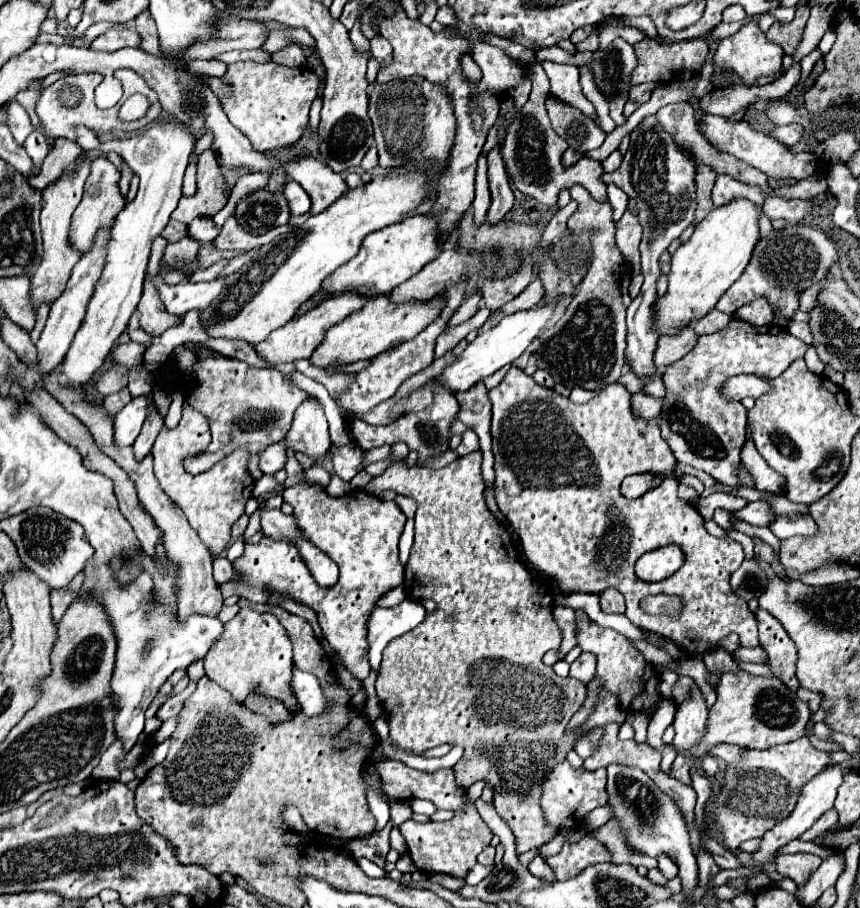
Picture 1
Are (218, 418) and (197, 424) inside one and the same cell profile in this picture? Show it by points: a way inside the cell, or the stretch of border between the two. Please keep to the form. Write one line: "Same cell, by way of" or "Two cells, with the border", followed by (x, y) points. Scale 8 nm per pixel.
Two cells, with the border (186, 405), (199, 410), (199, 413), (207, 417), (212, 441), (205, 451), (198, 455), (187, 457), (183, 461)

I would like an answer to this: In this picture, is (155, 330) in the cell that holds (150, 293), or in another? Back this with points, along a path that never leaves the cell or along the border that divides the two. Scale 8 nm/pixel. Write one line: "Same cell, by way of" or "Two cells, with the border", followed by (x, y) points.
Same cell, by way of (151, 312)

